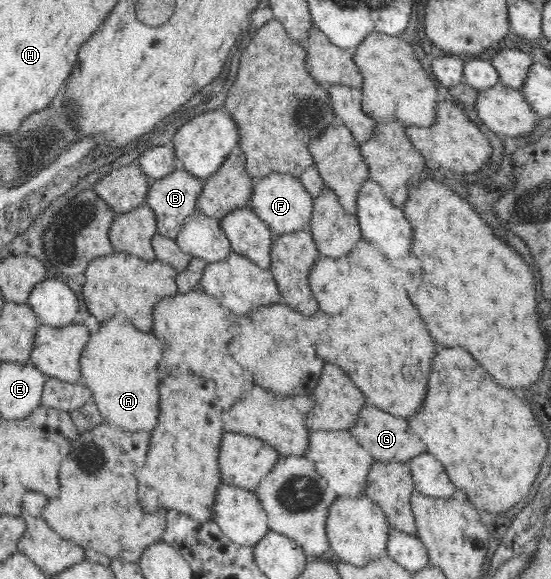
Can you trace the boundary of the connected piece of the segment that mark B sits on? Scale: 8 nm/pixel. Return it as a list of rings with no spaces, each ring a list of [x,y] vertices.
[[[179,168],[161,179],[153,179],[148,183],[145,205],[155,212],[157,232],[167,238],[176,239],[184,220],[197,211],[197,199],[203,189],[203,181],[185,169]]]

